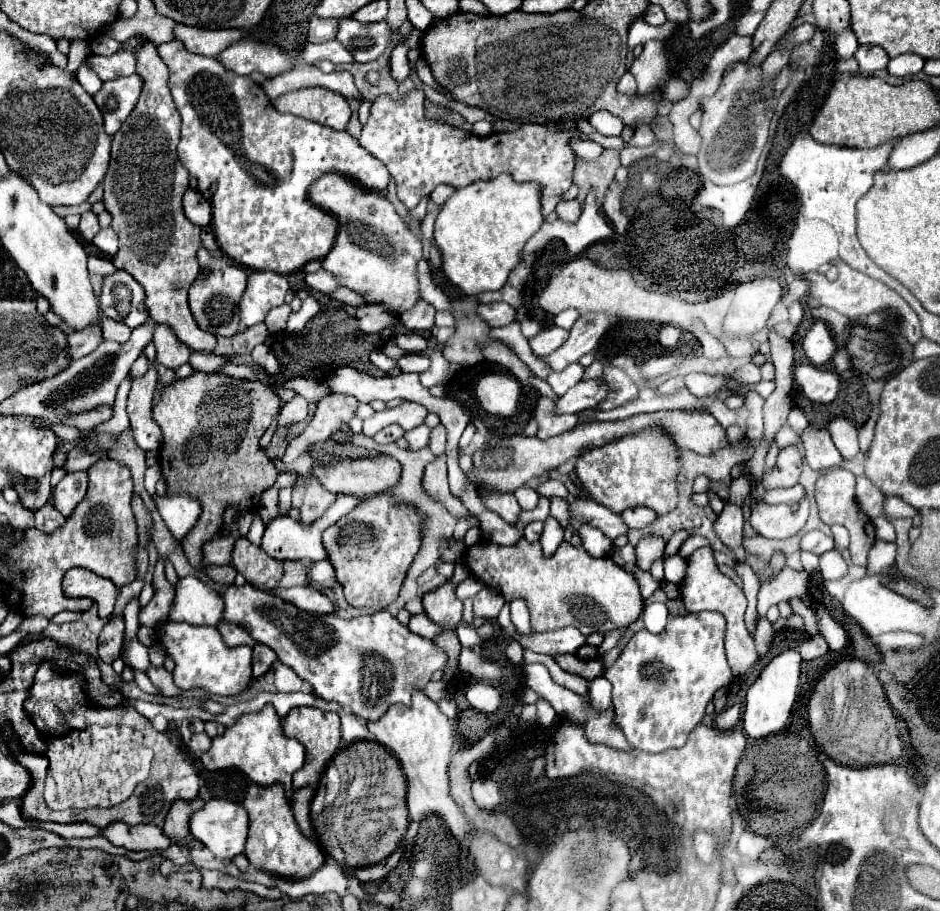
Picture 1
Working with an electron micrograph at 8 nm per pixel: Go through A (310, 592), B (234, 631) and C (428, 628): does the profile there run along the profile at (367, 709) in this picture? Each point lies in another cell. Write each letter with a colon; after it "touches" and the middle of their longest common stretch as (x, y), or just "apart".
A: touches (298, 607)
B: touches (242, 628)
C: touches (418, 634)

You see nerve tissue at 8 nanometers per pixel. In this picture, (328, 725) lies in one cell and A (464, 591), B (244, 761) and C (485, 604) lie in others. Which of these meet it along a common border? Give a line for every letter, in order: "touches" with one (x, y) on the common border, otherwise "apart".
A: apart
B: touches (302, 746)
C: apart

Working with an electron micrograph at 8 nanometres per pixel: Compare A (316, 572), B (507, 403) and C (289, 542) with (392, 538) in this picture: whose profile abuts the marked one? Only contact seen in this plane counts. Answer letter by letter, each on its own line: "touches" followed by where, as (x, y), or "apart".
A: touches (334, 570)
B: apart
C: touches (333, 524)

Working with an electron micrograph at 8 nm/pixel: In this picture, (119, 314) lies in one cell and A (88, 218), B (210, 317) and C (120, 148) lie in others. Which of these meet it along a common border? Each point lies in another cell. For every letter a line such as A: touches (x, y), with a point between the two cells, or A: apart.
A: apart
B: apart
C: touches (140, 286)

